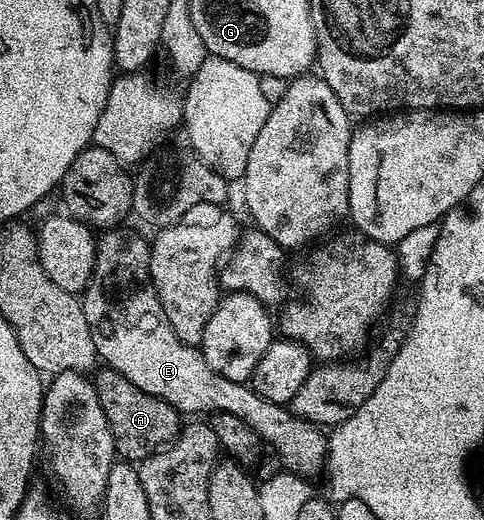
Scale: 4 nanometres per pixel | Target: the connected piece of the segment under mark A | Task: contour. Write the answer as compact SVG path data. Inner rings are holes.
M107 367L101 368L92 382L112 432L115 454L119 458L141 461L153 451L160 451L166 444L174 442L180 430L180 413L168 405L168 401L160 401L160 397L144 393L144 389L136 389L136 385L132 385L132 381L128 381L123 374Z

